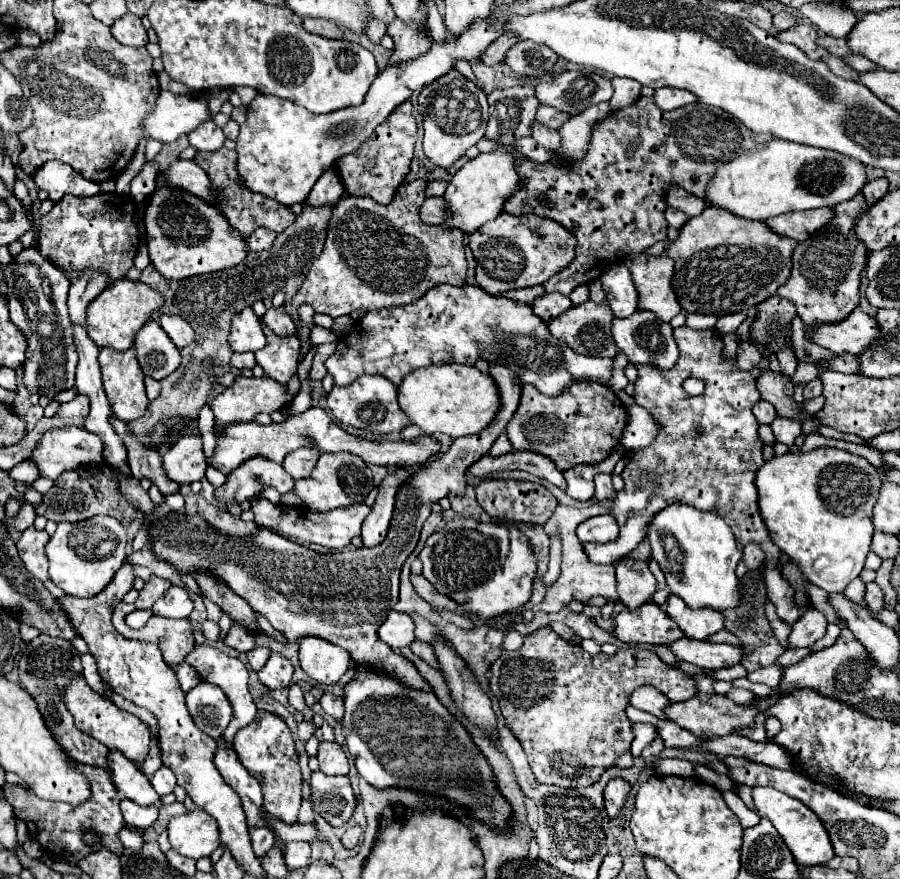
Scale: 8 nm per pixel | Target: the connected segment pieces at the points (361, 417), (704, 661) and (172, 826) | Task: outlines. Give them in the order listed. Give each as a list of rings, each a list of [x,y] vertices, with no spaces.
[[[360,376],[350,386],[334,386],[328,394],[328,408],[346,426],[368,430],[374,434],[400,434],[410,426],[408,416],[398,406],[398,390],[384,376]]]
[[[680,638],[670,644],[670,650],[676,658],[700,666],[704,670],[720,670],[726,666],[740,664],[744,656],[744,648],[736,648],[730,644],[714,644],[714,642],[696,642],[690,638]]]
[[[204,810],[170,818],[168,836],[172,848],[192,860],[210,856],[222,844],[216,820]]]

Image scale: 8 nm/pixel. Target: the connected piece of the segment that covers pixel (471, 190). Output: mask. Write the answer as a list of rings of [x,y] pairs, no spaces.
[[[500,146],[494,152],[478,154],[454,174],[444,194],[444,200],[452,212],[452,216],[444,222],[448,228],[460,228],[466,234],[472,234],[476,228],[492,220],[492,216],[498,216],[502,212],[506,200],[520,190],[520,176],[514,166],[514,152],[516,150],[510,146]]]

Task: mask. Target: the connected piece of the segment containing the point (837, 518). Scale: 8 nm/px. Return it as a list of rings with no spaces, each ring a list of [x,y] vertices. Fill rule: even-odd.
[[[818,448],[812,452],[784,454],[768,460],[756,474],[758,504],[764,524],[774,544],[786,554],[802,574],[828,594],[840,594],[862,572],[872,542],[872,508],[880,496],[884,476],[868,460],[838,448]]]

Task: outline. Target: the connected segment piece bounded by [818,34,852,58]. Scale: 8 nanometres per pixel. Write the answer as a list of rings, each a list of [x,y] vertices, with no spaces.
[[[820,34],[818,44],[824,46],[824,48],[828,48],[828,52],[832,52],[836,56],[842,56],[842,58],[852,54],[852,50],[850,50],[850,46],[848,46],[846,40],[838,40],[838,38],[832,38],[832,36],[826,36],[826,34]]]

